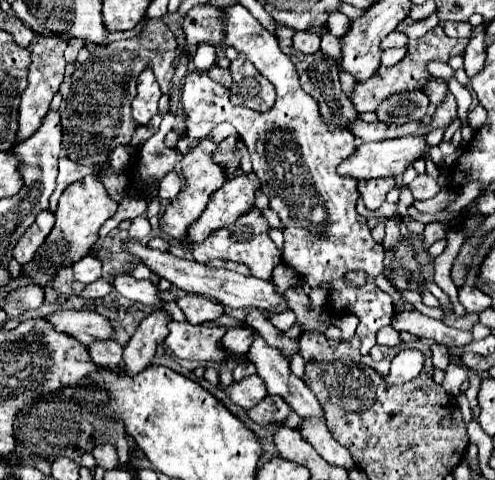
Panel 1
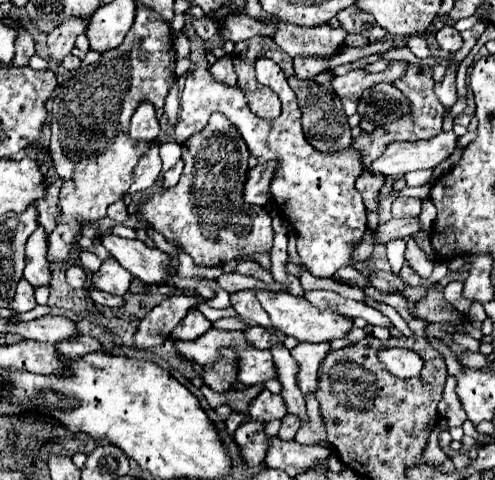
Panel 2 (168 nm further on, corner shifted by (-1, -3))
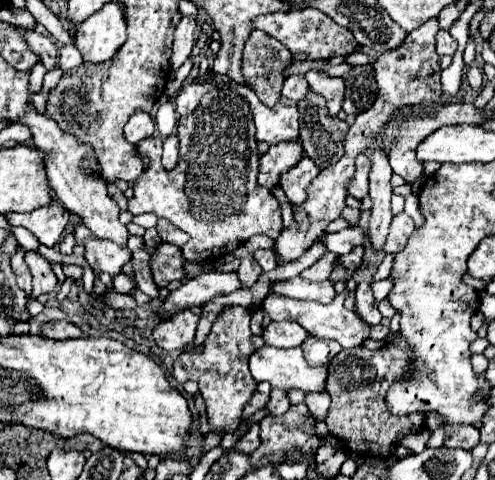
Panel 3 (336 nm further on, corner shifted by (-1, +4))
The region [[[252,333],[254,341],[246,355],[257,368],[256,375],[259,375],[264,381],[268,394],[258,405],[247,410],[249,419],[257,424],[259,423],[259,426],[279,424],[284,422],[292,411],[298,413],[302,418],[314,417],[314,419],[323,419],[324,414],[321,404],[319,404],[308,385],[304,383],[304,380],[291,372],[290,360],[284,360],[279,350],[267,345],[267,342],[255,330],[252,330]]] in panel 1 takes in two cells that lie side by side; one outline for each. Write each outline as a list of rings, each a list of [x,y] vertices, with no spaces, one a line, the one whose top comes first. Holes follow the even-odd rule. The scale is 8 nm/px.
[[[252,330],[252,333],[254,341],[251,344],[250,351],[246,355],[255,368],[257,368],[256,375],[259,375],[264,381],[268,395],[282,397],[283,401],[291,406],[291,410],[298,413],[302,418],[314,417],[314,419],[323,419],[324,414],[321,404],[319,404],[315,394],[309,389],[308,385],[304,383],[304,380],[291,372],[290,360],[284,360],[279,350],[267,345],[267,342],[255,330]]]
[[[267,394],[258,405],[247,410],[247,415],[259,426],[268,426],[284,422],[291,412],[291,406],[282,397]]]

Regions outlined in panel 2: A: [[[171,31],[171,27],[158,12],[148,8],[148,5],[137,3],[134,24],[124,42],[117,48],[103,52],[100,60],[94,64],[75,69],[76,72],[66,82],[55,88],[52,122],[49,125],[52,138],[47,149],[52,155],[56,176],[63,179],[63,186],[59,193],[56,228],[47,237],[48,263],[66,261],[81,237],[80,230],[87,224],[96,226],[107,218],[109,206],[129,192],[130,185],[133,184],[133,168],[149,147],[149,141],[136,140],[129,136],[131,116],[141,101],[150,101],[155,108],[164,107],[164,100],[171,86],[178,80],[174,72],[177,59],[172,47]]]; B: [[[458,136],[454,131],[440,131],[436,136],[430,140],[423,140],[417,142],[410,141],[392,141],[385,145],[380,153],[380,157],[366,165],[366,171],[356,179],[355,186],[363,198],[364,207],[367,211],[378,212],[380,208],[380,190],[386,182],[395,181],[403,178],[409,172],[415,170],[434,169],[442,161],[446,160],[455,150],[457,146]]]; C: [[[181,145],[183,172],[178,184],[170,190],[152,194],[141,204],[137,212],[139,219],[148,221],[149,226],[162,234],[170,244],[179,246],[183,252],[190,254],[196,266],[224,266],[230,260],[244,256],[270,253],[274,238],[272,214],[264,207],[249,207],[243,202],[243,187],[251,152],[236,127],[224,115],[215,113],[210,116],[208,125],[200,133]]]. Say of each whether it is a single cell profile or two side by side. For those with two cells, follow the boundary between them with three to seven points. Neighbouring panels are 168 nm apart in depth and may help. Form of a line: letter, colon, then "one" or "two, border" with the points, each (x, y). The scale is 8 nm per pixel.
A: one
B: two, border (366, 171), (383, 175), (388, 180)
C: one

